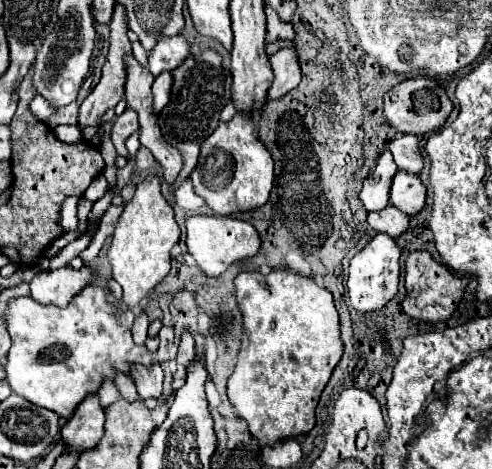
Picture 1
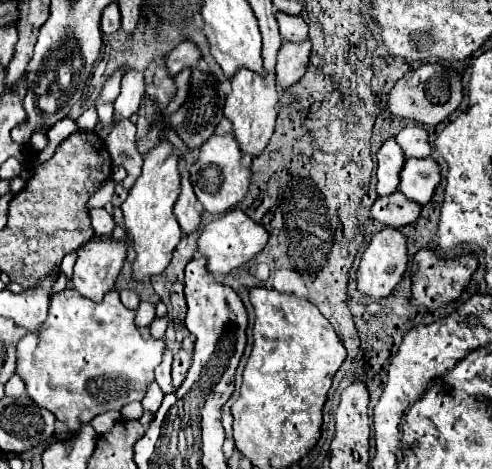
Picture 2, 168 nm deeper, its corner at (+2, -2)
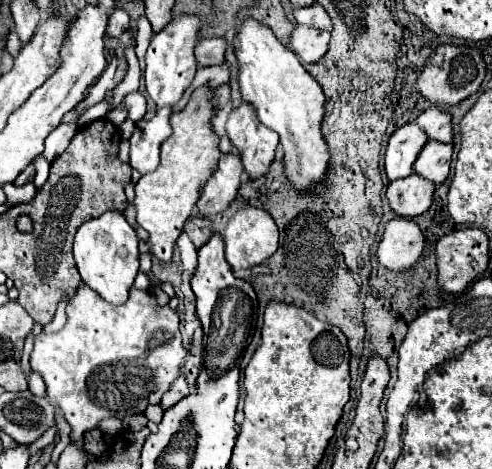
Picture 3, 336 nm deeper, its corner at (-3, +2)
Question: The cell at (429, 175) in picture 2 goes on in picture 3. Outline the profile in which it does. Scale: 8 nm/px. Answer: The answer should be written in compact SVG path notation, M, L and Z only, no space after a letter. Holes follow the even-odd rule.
M427 141L413 165L413 171L417 171L417 175L425 177L427 181L433 181L433 185L441 185L449 175L451 157L453 147L449 143Z

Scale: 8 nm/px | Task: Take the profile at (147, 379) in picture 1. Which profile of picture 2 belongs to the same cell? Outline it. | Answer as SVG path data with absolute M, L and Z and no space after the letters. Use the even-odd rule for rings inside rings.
M152 383L152 385L148 387L146 397L142 399L142 407L144 407L144 411L152 411L152 413L156 413L158 407L160 407L160 403L162 403L162 399L164 399L162 389L160 389L156 383Z

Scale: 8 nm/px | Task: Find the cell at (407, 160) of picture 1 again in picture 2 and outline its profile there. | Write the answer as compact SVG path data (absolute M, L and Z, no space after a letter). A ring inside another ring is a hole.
M422 125L404 127L396 135L396 141L404 149L406 157L430 157L432 153L432 145L428 141L428 129Z

